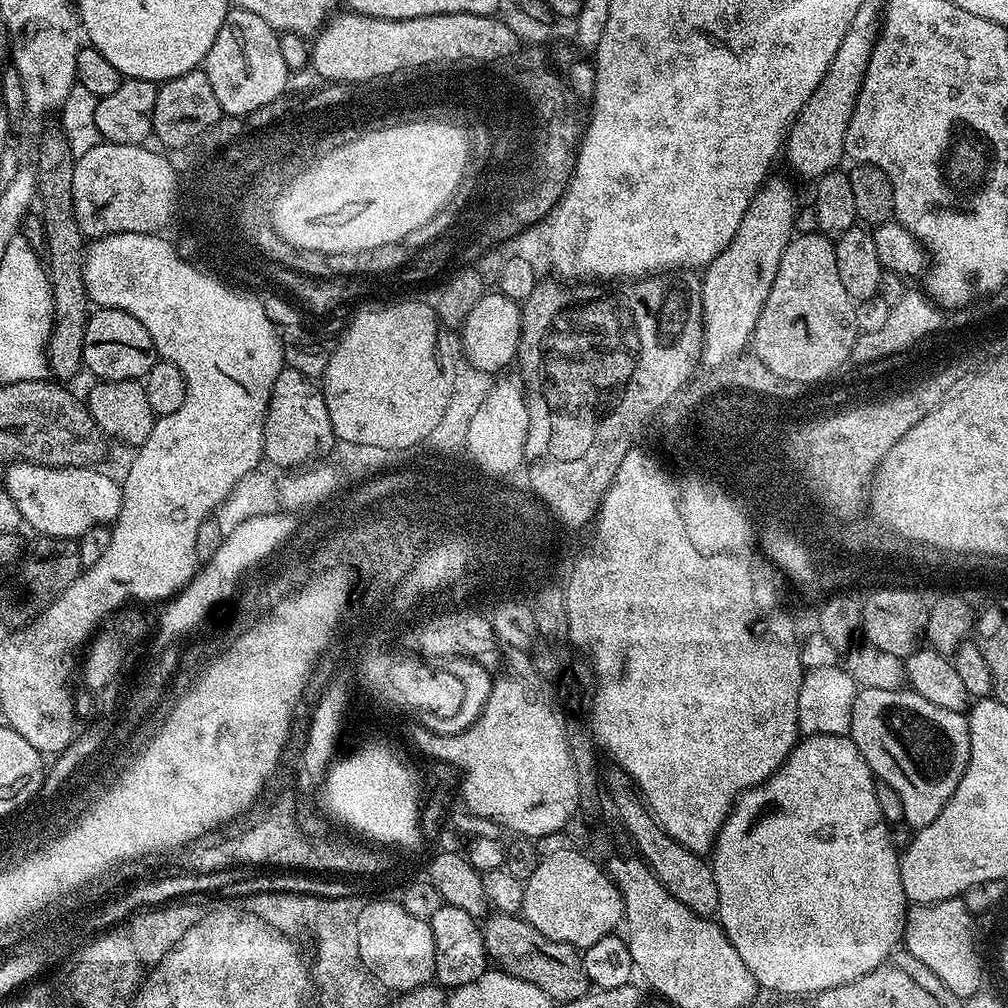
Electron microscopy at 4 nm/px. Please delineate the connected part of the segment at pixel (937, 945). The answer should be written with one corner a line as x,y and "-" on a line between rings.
963,899
939,900
933,904
912,904
908,910
908,916
904,919
903,947
922,966
930,966
938,978
942,978
942,986
961,998
974,997
975,991
981,986
986,973
976,968
976,956
972,956
972,932
974,931
974,917
968,913

